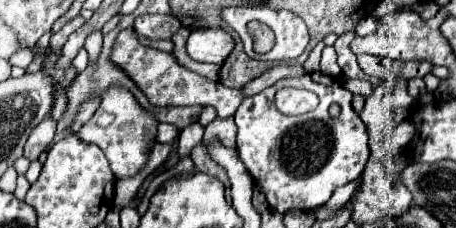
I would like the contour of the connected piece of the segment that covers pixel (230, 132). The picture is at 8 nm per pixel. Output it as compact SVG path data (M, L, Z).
M217 116L217 118L205 128L205 136L203 136L203 140L207 142L209 138L217 136L225 146L235 148L235 134L237 134L237 130L235 130L233 116L227 116L227 118L219 118L219 116Z

